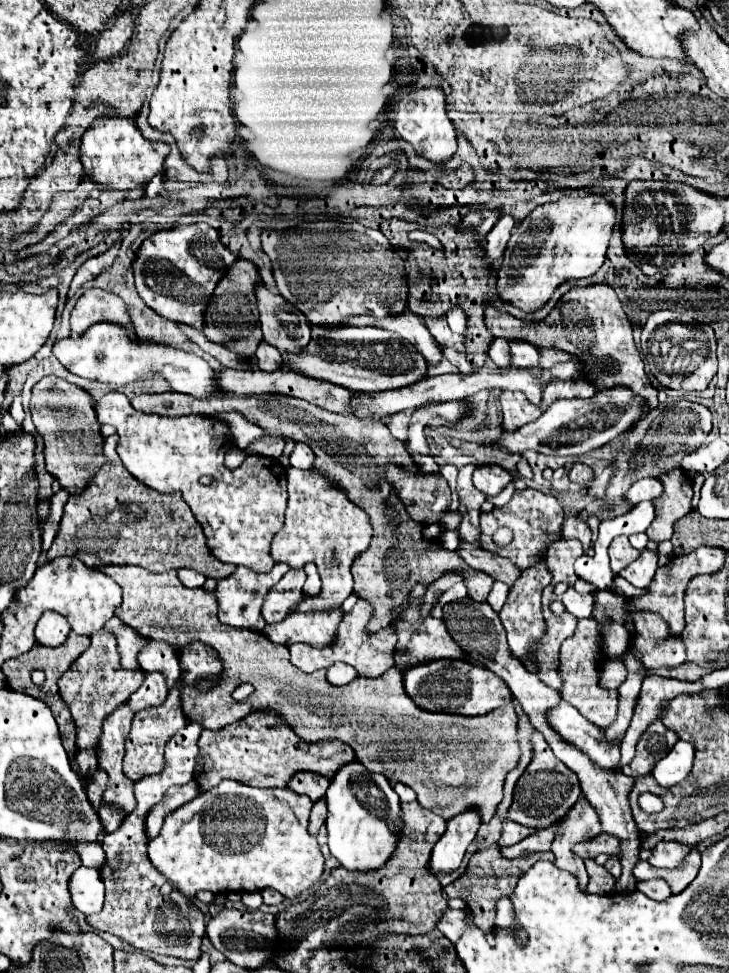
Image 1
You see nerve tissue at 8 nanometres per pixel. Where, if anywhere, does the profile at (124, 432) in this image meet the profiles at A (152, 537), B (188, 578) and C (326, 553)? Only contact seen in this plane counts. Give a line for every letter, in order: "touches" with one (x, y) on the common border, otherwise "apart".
A: touches (171, 491)
B: apart
C: touches (283, 519)

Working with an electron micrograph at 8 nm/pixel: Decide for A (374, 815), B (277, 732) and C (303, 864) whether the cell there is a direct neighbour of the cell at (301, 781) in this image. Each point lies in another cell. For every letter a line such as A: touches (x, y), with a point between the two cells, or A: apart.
A: touches (326, 789)
B: touches (310, 771)
C: touches (300, 794)

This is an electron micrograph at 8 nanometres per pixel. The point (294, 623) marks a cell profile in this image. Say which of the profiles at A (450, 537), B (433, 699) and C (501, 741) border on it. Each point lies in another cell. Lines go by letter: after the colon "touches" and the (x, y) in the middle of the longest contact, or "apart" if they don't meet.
A: apart
B: apart
C: touches (272, 640)

